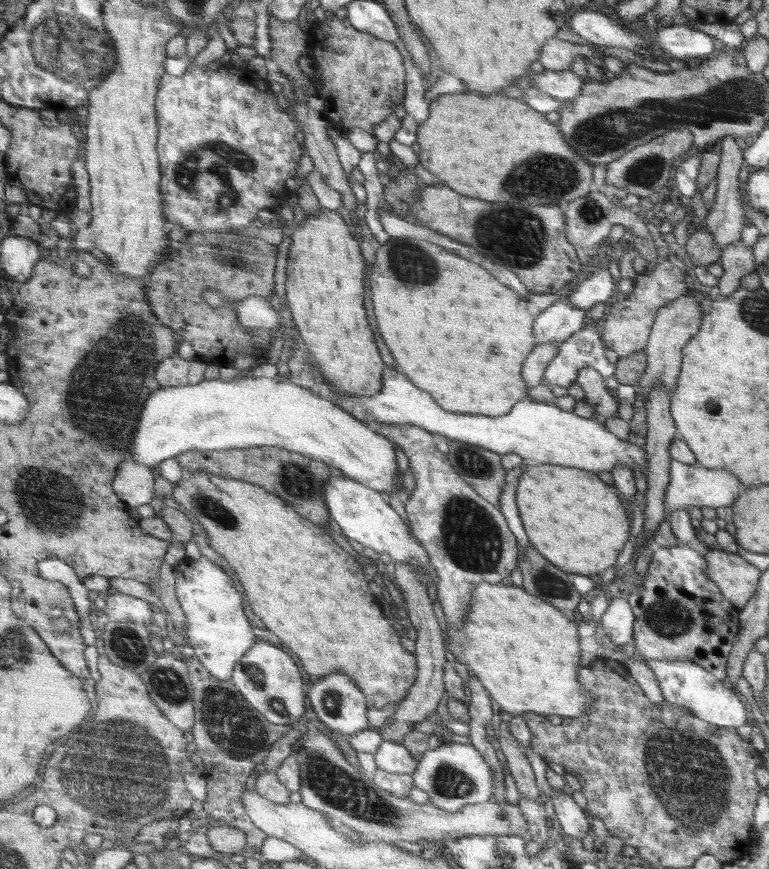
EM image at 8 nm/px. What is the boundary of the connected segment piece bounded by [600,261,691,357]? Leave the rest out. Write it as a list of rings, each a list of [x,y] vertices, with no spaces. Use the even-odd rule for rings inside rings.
[[[670,261],[658,263],[654,270],[645,270],[633,278],[632,292],[623,301],[616,301],[601,320],[601,340],[603,344],[614,350],[619,357],[627,357],[646,348],[654,326],[655,316],[660,308],[671,303],[676,297],[682,296],[691,287],[684,281],[685,273],[672,265]]]

